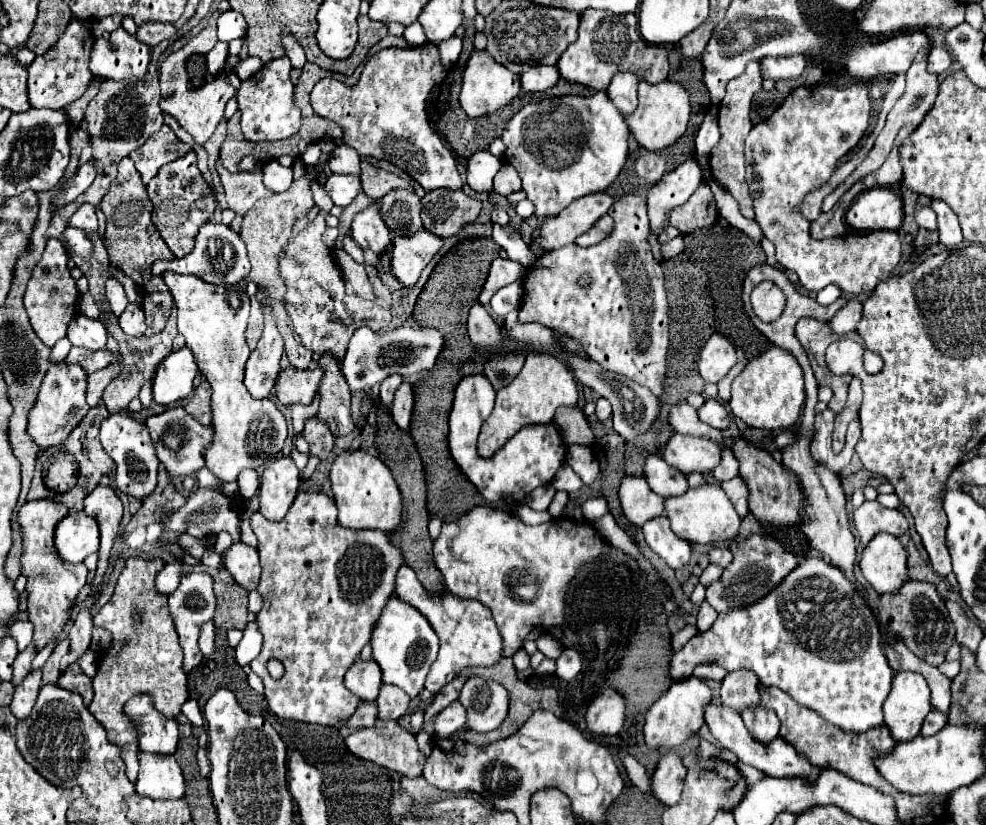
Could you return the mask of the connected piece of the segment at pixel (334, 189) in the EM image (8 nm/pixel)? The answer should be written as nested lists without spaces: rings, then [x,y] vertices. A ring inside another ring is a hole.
[[[331,174],[325,182],[325,190],[333,198],[333,202],[341,208],[349,206],[353,198],[361,192],[359,188],[359,176],[353,174]]]

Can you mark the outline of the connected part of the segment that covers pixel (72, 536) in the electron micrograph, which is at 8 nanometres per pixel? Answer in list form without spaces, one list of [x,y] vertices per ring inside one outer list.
[[[85,512],[67,514],[57,526],[57,552],[67,562],[83,562],[99,550],[99,524]]]

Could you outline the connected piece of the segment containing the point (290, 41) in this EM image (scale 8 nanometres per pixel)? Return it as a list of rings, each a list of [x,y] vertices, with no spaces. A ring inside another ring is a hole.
[[[285,32],[283,34],[283,46],[285,46],[285,50],[287,50],[287,58],[291,60],[291,64],[293,64],[293,68],[303,68],[305,66],[305,52],[303,52],[303,48],[295,42],[295,38],[289,34],[289,32]]]

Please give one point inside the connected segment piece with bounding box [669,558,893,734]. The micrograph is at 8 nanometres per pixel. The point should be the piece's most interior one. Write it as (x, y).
(814, 636)

